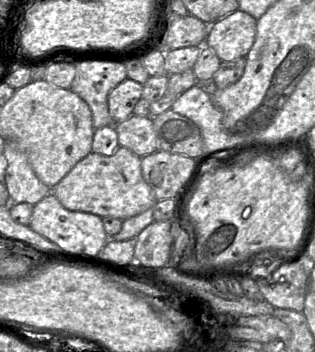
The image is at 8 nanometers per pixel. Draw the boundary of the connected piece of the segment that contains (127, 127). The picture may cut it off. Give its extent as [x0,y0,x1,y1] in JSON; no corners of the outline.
[114,115,157,157]

